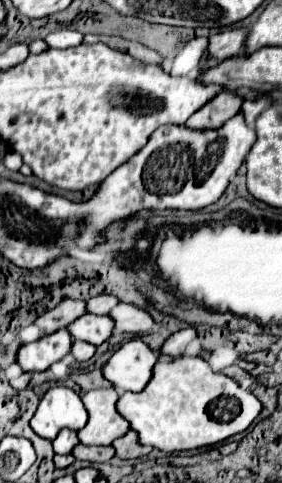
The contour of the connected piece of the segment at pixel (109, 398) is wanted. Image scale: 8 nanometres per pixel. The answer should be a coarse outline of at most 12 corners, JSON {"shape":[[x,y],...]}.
{"shape":[[115,389],[83,395],[85,445],[111,445],[131,425],[115,409]]}

